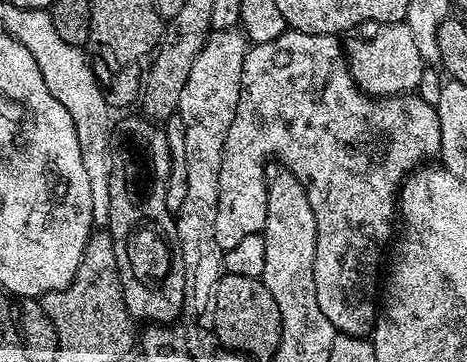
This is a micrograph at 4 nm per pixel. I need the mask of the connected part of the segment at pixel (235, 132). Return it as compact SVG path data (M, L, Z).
M286 29L275 40L250 45L243 60L238 107L222 150L215 219L218 248L223 252L230 250L243 240L243 236L264 231L269 203L265 161L274 154L281 158L280 165L305 185L315 212L317 243L313 275L317 278L317 299L323 316L327 316L342 334L351 334L355 338L372 335L379 313L375 301L379 294L377 269L381 266L381 253L389 237L395 234L401 183L441 149L437 107L430 99L428 102L419 95L417 92L393 97L366 94L349 70L342 39L331 34Z

